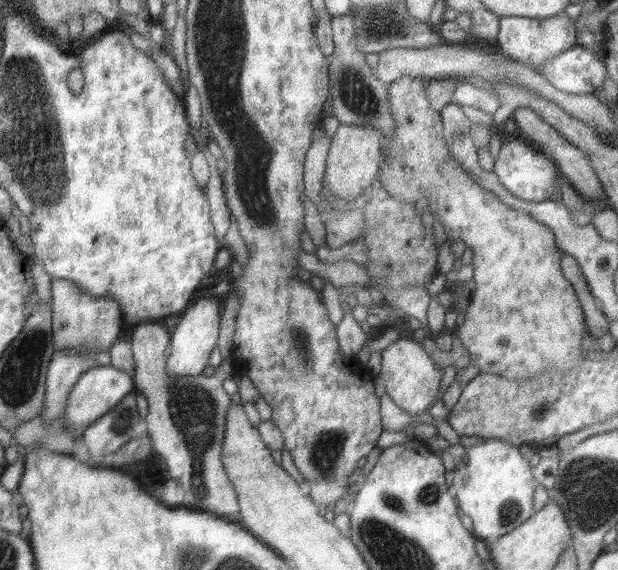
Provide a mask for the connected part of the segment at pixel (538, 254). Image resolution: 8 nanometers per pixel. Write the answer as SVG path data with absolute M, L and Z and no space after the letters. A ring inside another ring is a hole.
M401 77L394 82L390 82L387 85L388 92L390 92L390 101L392 107L392 113L394 113L394 119L396 119L396 130L394 130L394 136L383 136L382 139L382 159L381 171L379 172L380 181L384 188L388 189L396 199L402 199L408 203L417 202L418 198L425 196L430 198L430 208L432 208L432 215L434 219L440 220L444 225L446 235L452 236L454 240L463 240L466 248L472 249L474 258L471 264L474 266L474 282L476 283L476 292L470 300L468 312L462 317L462 322L455 328L456 335L461 339L462 343L468 348L470 352L470 365L474 365L480 369L482 373L492 373L496 375L502 375L506 379L528 379L530 377L540 376L540 373L544 371L552 371L552 367L556 367L558 371L570 371L576 367L576 363L580 359L584 359L584 356L588 355L583 353L581 349L581 339L583 338L584 332L587 331L585 322L585 313L583 307L579 302L578 296L576 295L575 289L572 284L564 277L564 273L560 269L562 251L556 244L553 230L538 222L532 214L524 212L524 210L516 210L507 204L504 204L494 192L482 188L476 180L472 180L458 164L458 160L454 158L454 154L450 152L448 148L448 142L444 136L443 118L441 112L432 108L431 100L427 96L427 81L420 80L419 77Z

